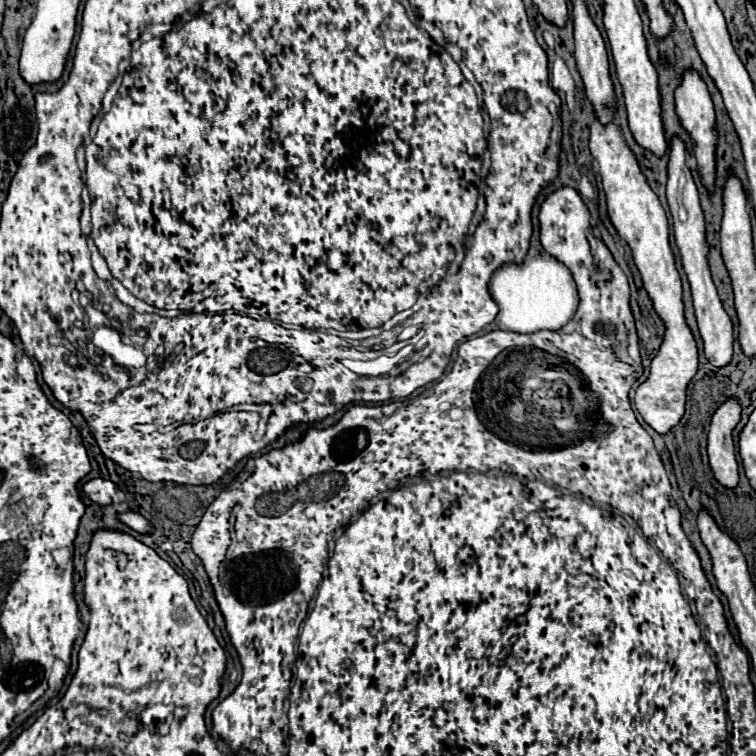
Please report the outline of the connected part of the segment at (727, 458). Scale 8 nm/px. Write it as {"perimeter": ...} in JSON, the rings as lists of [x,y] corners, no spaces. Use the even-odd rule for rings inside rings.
{"perimeter":[[[727,398],[713,414],[711,428],[709,428],[709,464],[713,476],[725,488],[735,488],[739,482],[739,466],[735,458],[735,444],[733,444],[733,428],[741,418],[741,404],[737,398]]]}

